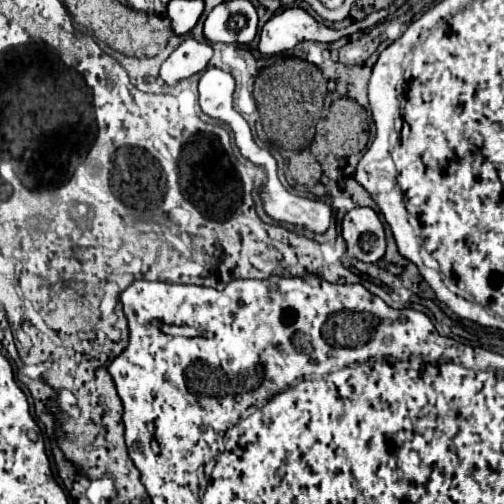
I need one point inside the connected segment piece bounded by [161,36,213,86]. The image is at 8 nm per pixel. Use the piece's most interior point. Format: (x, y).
(192, 56)

